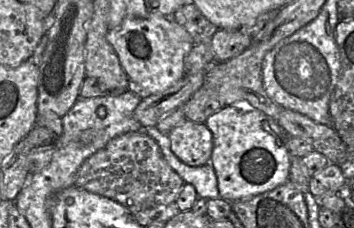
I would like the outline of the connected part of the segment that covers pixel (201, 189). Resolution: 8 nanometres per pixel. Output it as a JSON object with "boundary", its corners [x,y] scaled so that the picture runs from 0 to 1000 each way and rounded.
{"boundary":[[[401,557],[390,575],[410,583],[444,623],[477,728],[514,781],[520,803],[548,816],[562,864],[585,877],[621,864],[613,776],[596,715],[554,732],[534,728],[489,675],[475,592],[455,583],[441,557]]]}

